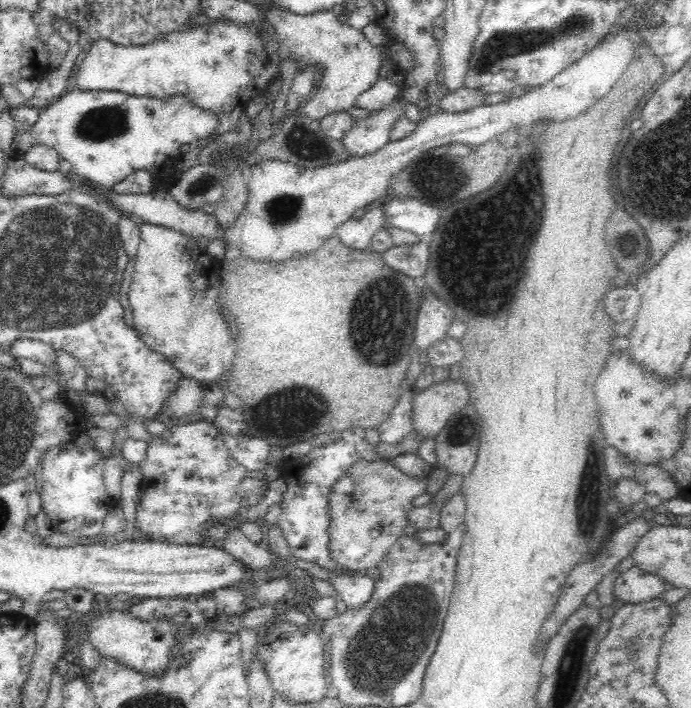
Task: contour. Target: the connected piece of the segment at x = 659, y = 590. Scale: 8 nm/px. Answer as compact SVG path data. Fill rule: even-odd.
M632 567L627 572L615 575L613 586L615 600L632 605L660 598L665 592L664 584L665 581L659 576Z

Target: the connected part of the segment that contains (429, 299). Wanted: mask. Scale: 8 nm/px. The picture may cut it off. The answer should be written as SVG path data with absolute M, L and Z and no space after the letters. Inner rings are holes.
M426 294L418 312L414 347L426 354L426 350L443 340L452 324L452 310L440 302L434 294Z

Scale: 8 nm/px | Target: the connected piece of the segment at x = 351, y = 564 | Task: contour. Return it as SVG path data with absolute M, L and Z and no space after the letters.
M392 459L358 460L348 466L348 472L340 476L328 494L328 515L330 515L330 551L332 561L337 567L350 571L365 572L374 570L378 562L388 555L400 536L404 536L404 527L409 525L407 514L412 510L412 500L426 493L427 479L412 478L398 470Z

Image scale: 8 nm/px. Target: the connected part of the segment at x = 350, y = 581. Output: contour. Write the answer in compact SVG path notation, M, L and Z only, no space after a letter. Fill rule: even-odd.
M340 572L337 578L330 581L330 584L334 586L334 590L340 596L340 600L344 601L347 609L350 609L360 608L372 598L375 582L368 575L344 576Z

